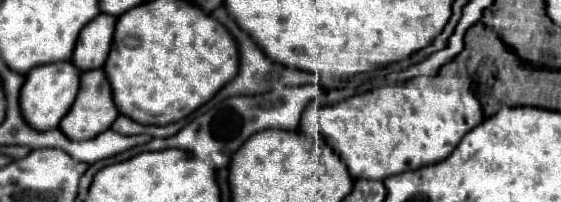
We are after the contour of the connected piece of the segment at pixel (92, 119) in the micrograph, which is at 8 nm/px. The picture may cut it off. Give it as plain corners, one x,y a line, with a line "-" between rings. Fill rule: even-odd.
90,70
90,72
84,72
82,74
82,80
80,80
80,92
76,96
76,102
72,104
70,112
62,118
60,122
60,130
70,138
70,140
84,140
84,138
94,138
98,136
98,132
104,132
108,130
114,120
118,118
118,108
112,100
112,88
110,88
110,82
104,74
104,70

